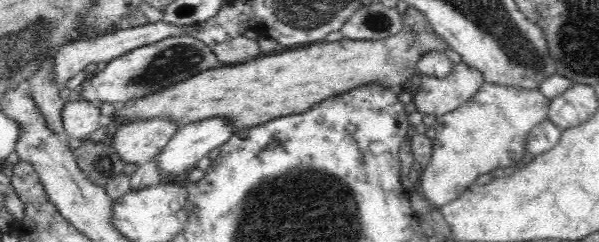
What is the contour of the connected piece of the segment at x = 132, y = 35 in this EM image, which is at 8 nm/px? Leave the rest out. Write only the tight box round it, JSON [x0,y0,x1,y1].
[52,21,200,87]

